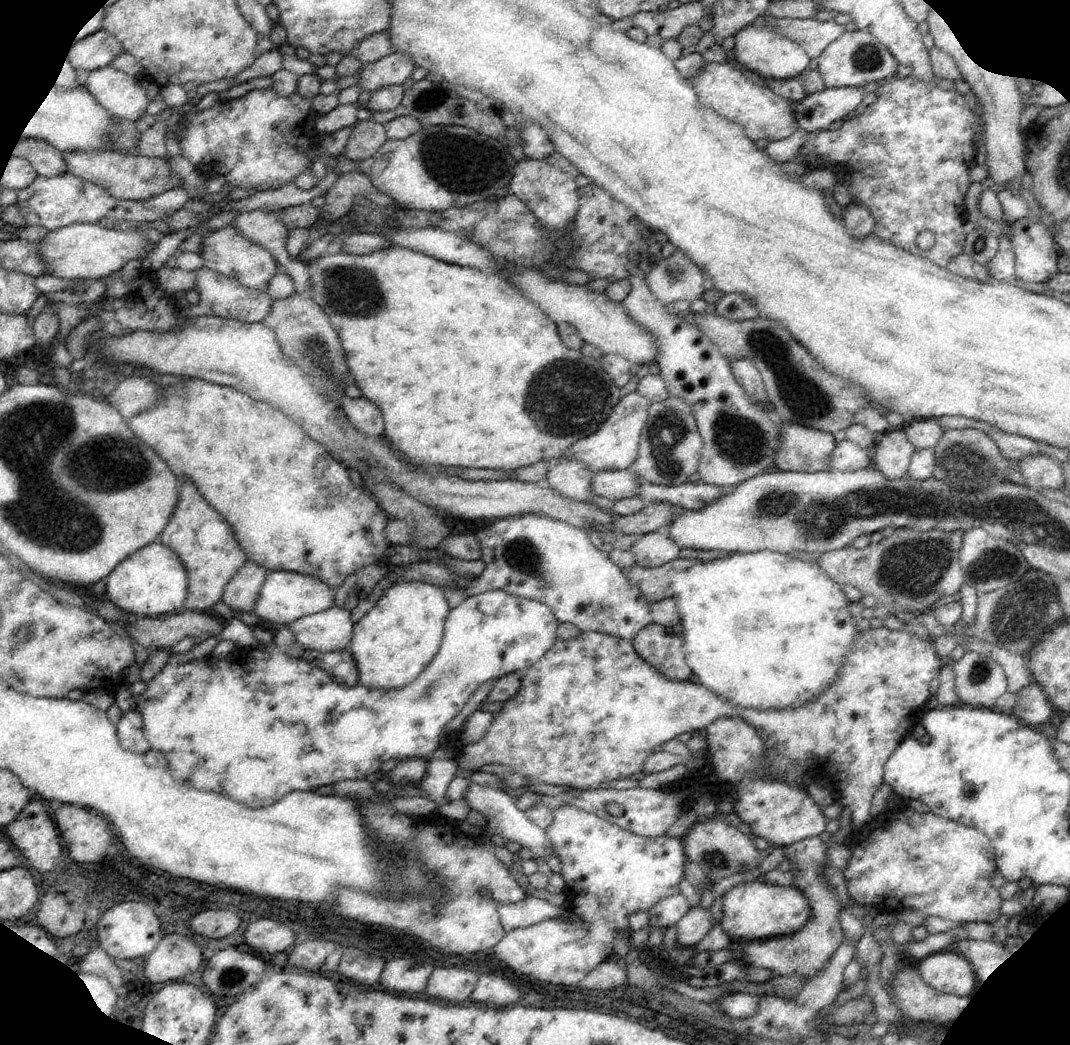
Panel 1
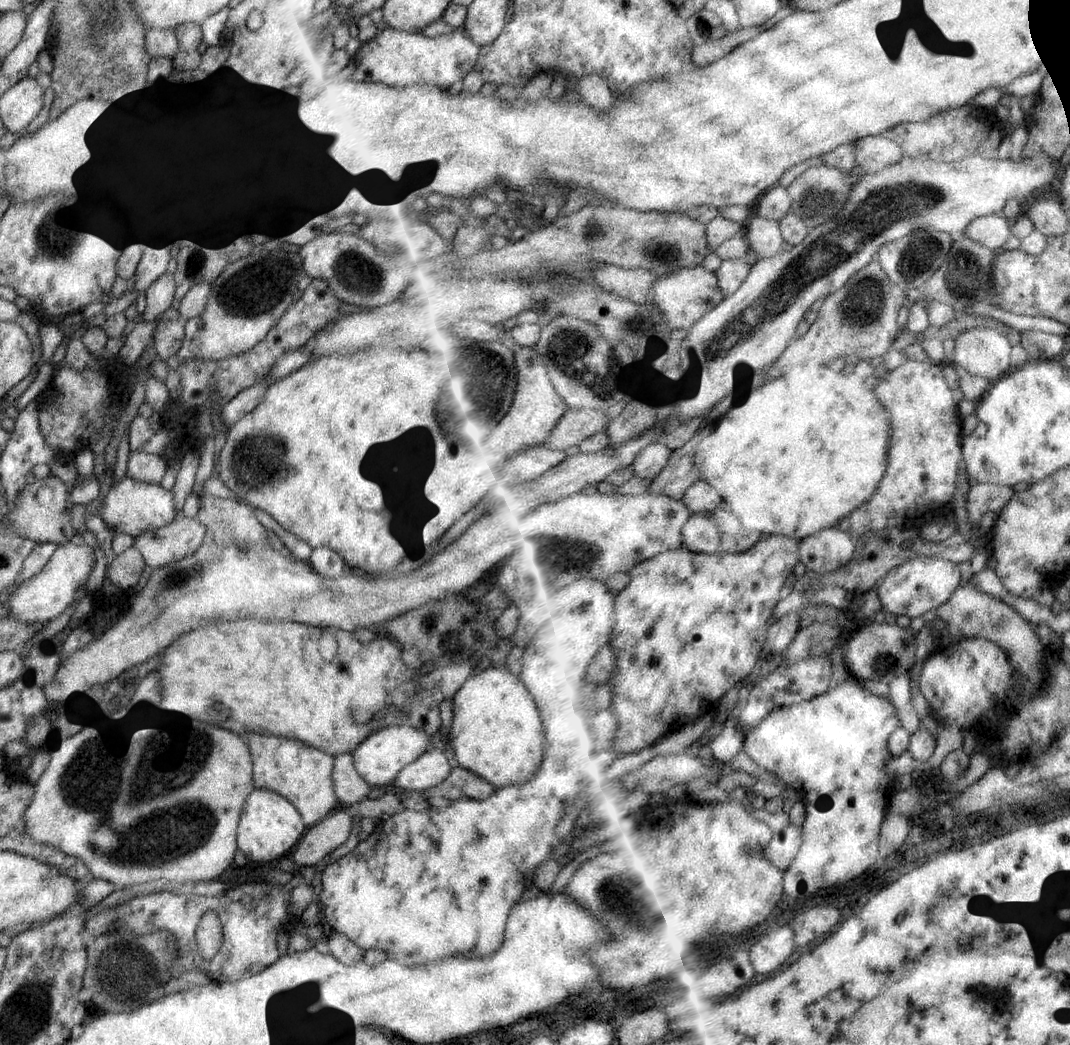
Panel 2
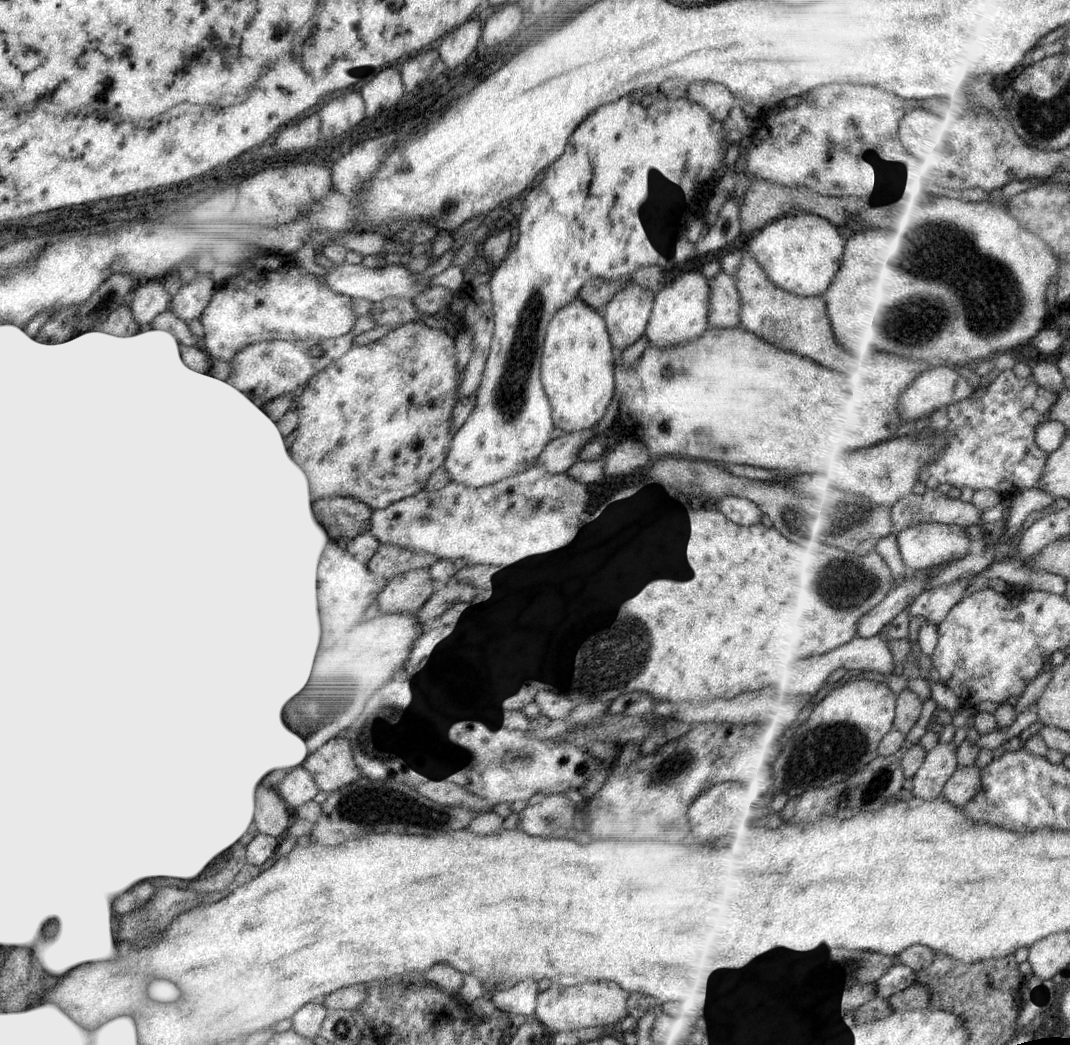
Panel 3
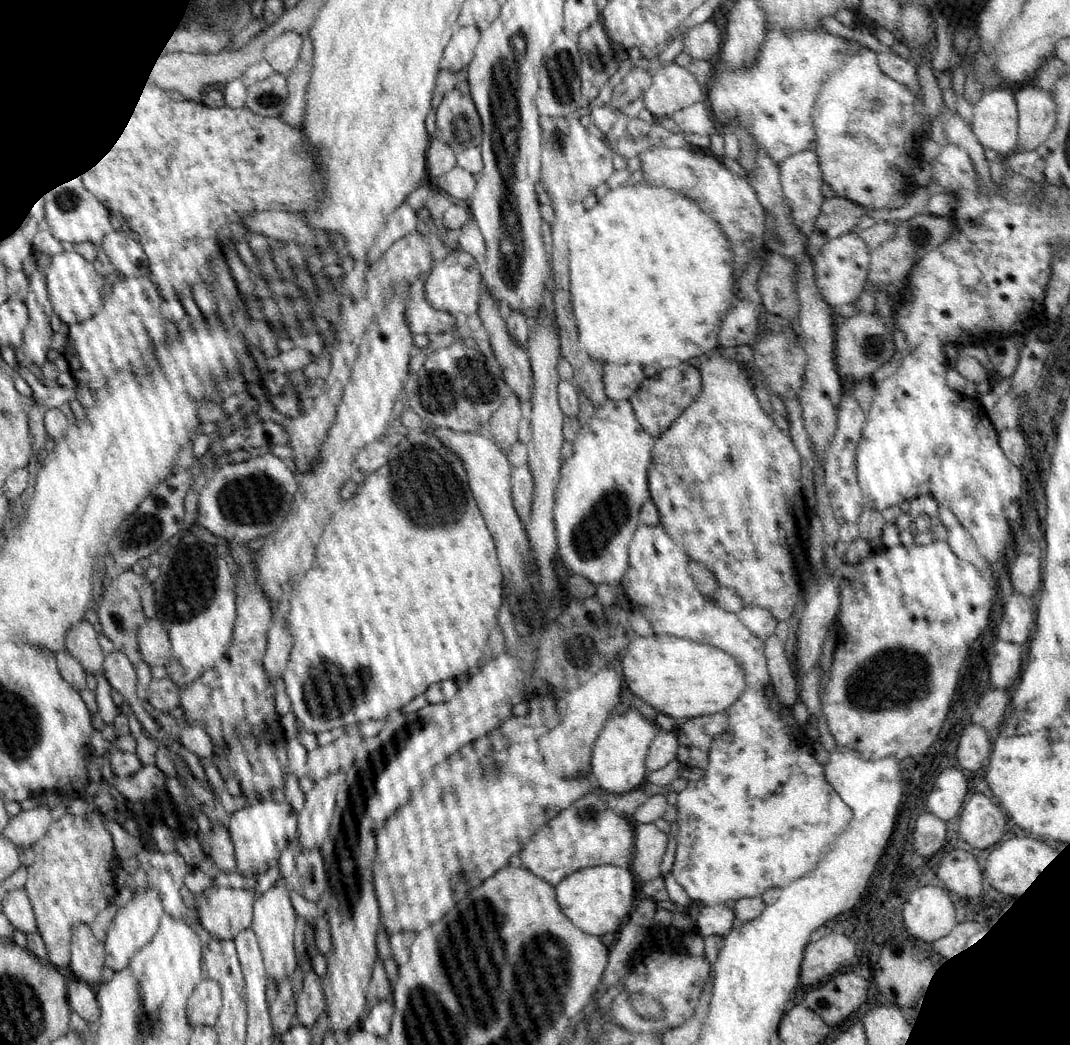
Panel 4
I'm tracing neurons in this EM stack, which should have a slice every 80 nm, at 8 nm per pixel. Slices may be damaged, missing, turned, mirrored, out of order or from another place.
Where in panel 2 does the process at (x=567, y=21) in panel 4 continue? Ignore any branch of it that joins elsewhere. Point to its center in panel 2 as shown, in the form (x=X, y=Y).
(x=988, y=230)

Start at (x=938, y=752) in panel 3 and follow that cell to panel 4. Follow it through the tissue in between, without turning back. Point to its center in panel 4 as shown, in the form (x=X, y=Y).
(x=82, y=642)

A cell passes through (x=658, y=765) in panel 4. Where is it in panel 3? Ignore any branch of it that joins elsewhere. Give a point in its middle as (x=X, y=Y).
(x=625, y=316)

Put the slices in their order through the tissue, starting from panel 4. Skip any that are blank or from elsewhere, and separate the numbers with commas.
4, 2, 1, 3

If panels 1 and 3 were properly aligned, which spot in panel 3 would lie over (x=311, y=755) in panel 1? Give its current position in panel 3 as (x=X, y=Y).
(x=571, y=193)

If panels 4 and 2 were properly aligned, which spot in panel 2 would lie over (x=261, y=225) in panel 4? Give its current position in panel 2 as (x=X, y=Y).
(x=596, y=108)

